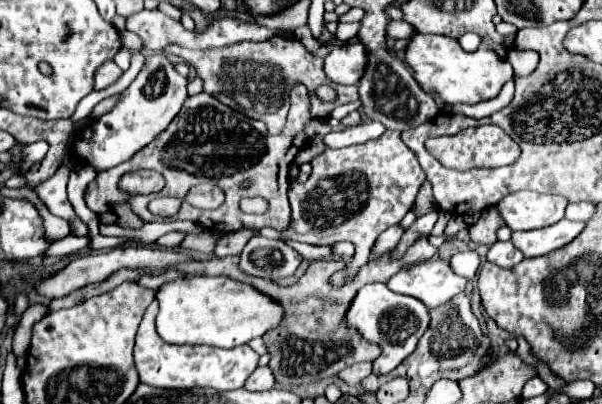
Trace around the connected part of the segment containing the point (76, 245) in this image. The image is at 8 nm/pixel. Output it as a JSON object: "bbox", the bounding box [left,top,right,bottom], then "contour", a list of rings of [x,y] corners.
{"bbox":[45,234,89,257],"contour":[[[72,234],[53,243],[45,252],[45,256],[62,257],[76,253],[87,246],[89,237],[76,237]]]}

